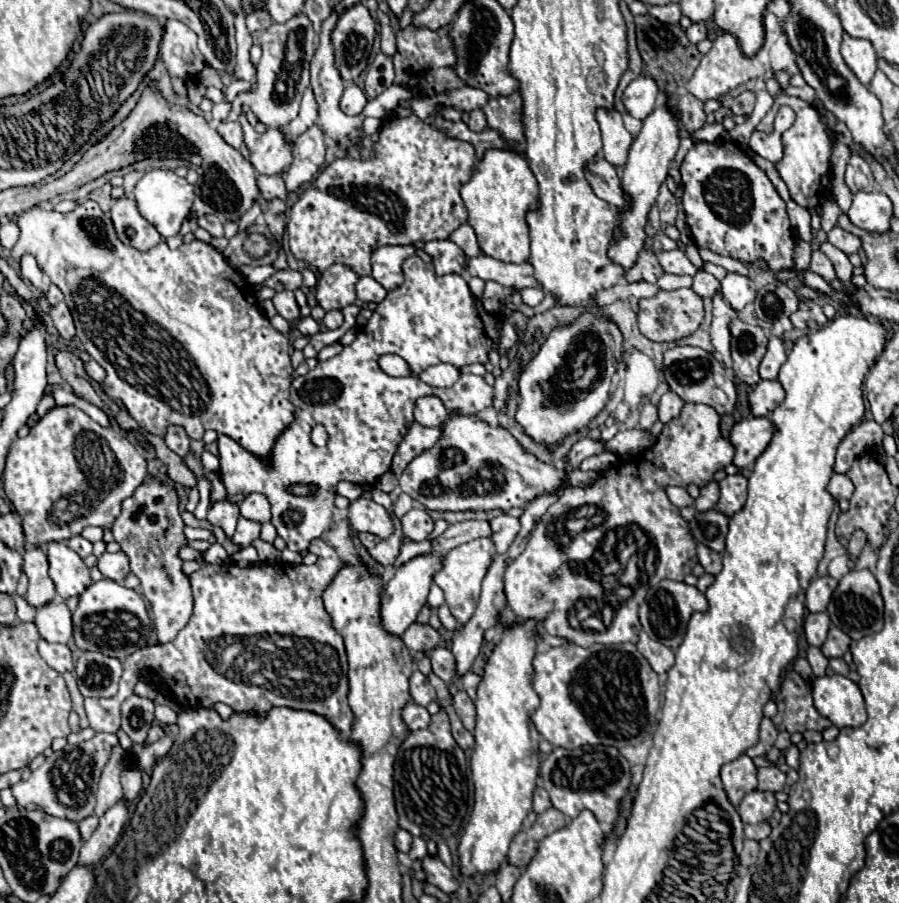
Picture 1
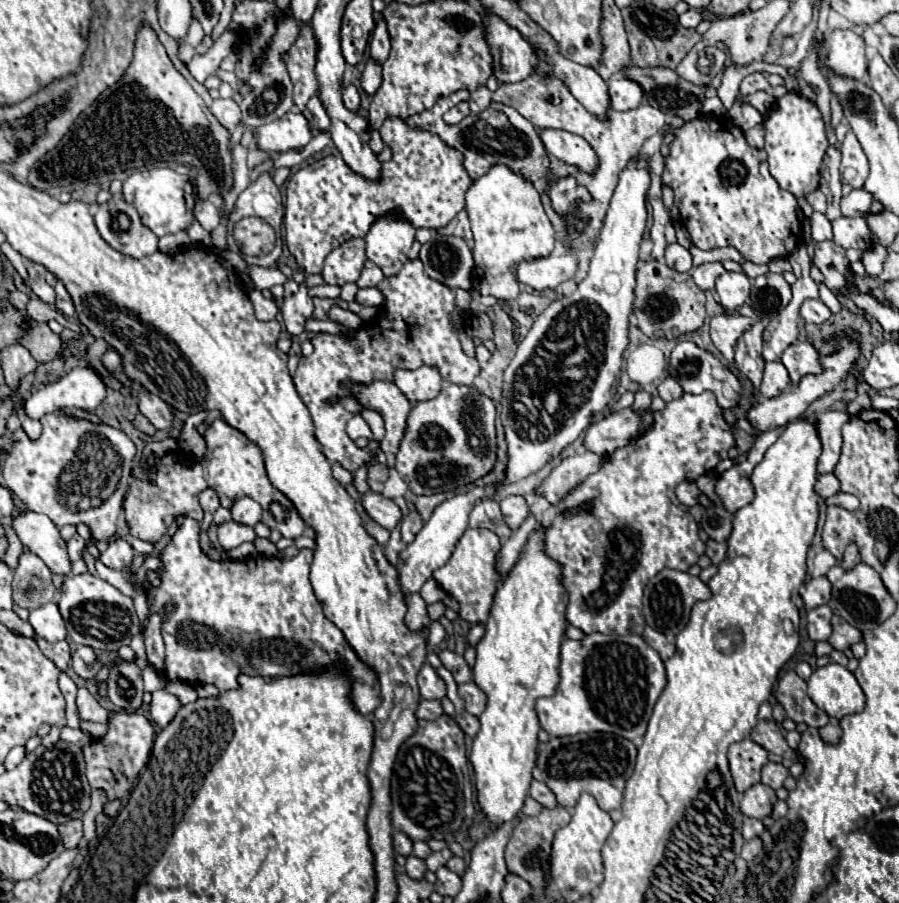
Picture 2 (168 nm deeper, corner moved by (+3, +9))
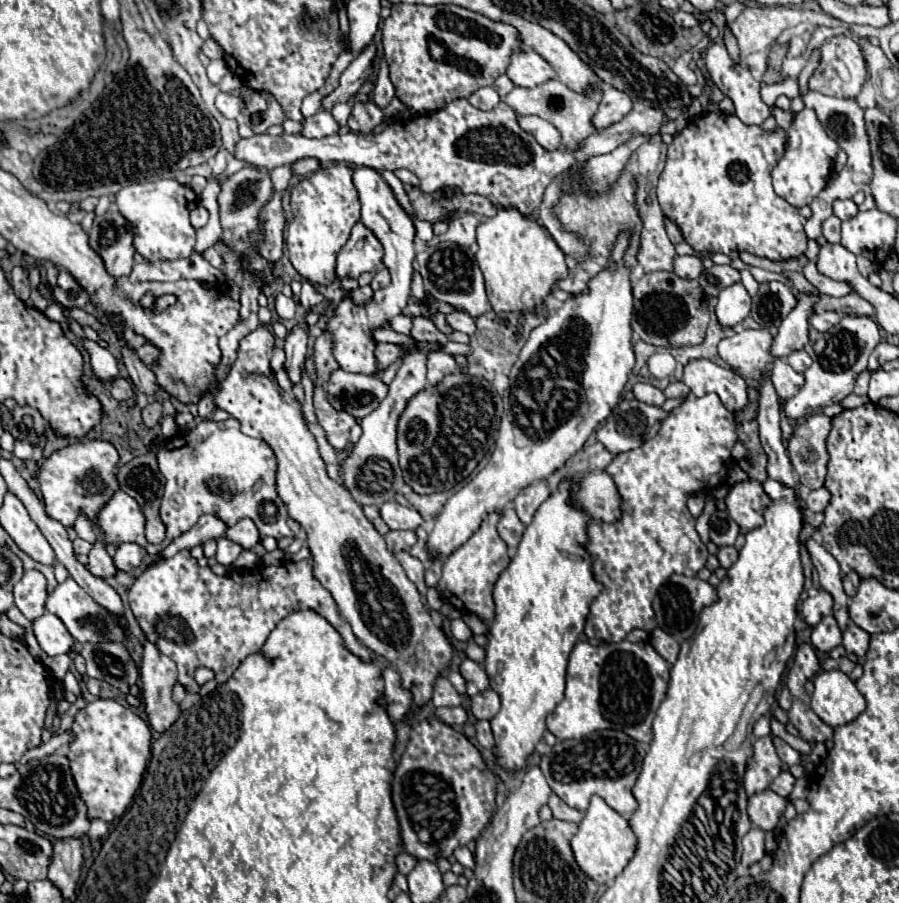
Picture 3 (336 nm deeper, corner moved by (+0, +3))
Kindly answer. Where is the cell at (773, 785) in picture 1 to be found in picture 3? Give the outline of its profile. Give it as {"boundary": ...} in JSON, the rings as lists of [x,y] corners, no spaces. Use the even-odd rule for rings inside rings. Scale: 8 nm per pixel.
{"boundary":[[[781,771],[781,773],[771,781],[769,789],[775,791],[777,795],[781,795],[781,797],[787,799],[789,793],[793,791],[793,783],[795,783],[795,777],[793,777],[789,771]]]}

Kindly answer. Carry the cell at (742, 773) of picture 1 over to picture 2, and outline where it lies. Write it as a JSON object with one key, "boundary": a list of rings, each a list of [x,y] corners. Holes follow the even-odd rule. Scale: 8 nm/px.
{"boundary":[[[744,739],[730,745],[728,761],[734,785],[738,793],[744,793],[754,783],[760,783],[760,771],[768,763],[768,751],[764,751],[764,747],[760,747],[752,739]]]}

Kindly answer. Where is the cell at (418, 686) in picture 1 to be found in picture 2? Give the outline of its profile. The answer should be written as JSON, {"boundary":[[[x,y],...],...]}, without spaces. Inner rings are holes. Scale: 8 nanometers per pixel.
{"boundary":[[[424,663],[422,671],[418,673],[418,687],[424,699],[442,699],[446,697],[446,683],[438,677],[436,669],[430,663]]]}

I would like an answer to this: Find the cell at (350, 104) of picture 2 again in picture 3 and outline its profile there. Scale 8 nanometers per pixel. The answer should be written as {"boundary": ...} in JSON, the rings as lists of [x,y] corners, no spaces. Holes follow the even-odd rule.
{"boundary":[[[353,101],[349,115],[349,129],[355,133],[371,133],[383,119],[383,111],[375,103]]]}

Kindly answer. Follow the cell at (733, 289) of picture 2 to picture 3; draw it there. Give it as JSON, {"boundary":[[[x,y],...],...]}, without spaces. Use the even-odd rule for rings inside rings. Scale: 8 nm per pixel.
{"boundary":[[[735,283],[719,293],[719,303],[715,307],[717,319],[725,327],[739,325],[751,311],[751,297],[741,283]]]}

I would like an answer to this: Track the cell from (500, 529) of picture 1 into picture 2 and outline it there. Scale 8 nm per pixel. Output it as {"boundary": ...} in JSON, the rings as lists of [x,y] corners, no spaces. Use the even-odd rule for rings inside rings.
{"boundary":[[[508,495],[500,501],[502,513],[510,529],[518,529],[520,523],[530,515],[530,507],[522,495]]]}

